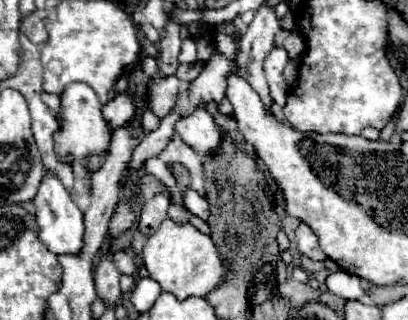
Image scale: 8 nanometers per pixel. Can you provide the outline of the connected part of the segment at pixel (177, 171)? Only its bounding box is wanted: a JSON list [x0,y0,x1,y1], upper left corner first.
[168,164,190,190]

